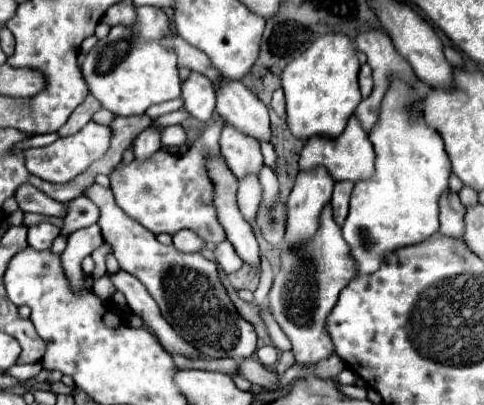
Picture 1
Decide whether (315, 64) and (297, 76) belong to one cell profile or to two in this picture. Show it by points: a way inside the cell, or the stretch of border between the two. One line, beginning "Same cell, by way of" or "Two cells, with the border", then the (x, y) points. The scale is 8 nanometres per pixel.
Same cell, by way of (307, 76)

